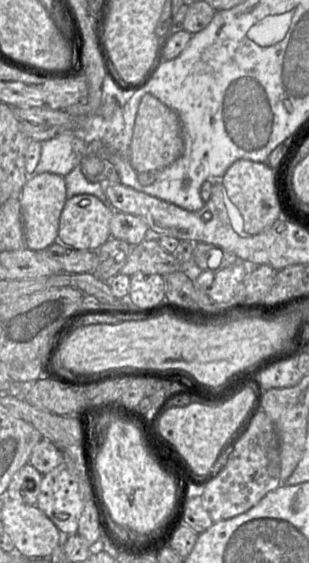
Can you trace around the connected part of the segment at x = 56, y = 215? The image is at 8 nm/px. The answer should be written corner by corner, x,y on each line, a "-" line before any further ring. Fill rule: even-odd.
50,172
33,176
22,188
19,200
25,246
38,251
54,244
58,239
59,220
67,200
65,178

